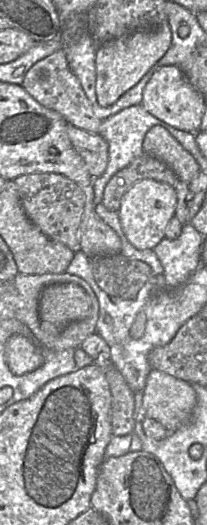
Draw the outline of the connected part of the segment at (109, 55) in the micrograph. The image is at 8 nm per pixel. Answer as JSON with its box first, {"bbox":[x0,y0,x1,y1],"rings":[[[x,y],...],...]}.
{"bbox":[95,22,172,107],"rings":[[[168,22],[154,29],[137,31],[101,44],[95,57],[97,101],[102,107],[113,105],[124,93],[134,87],[166,54],[171,46],[172,32]]]}

